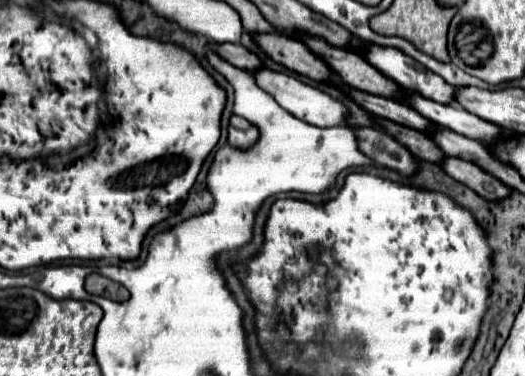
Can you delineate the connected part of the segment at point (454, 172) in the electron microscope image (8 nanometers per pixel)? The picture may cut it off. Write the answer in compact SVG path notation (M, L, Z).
M445 157L441 161L441 167L447 175L465 183L475 193L483 195L489 201L497 201L509 195L509 187L505 183L501 183L499 179L495 179L493 175L489 175L487 171L483 171L479 165L471 161L463 161L459 157Z

